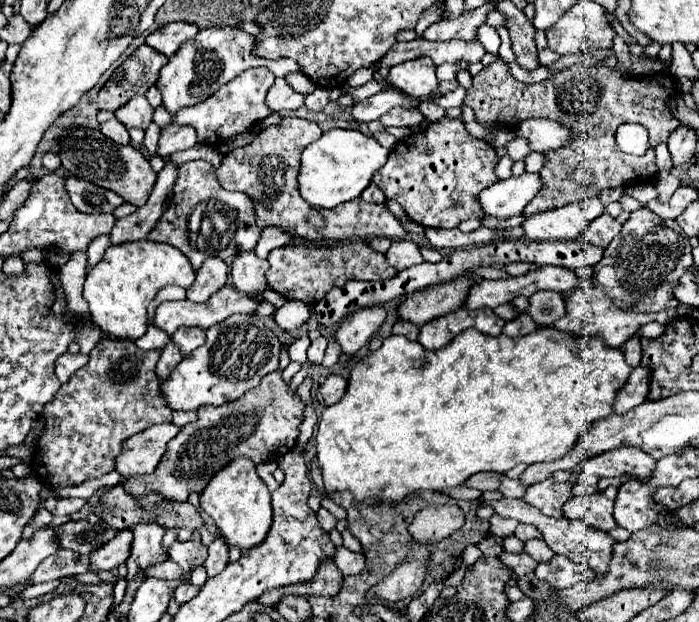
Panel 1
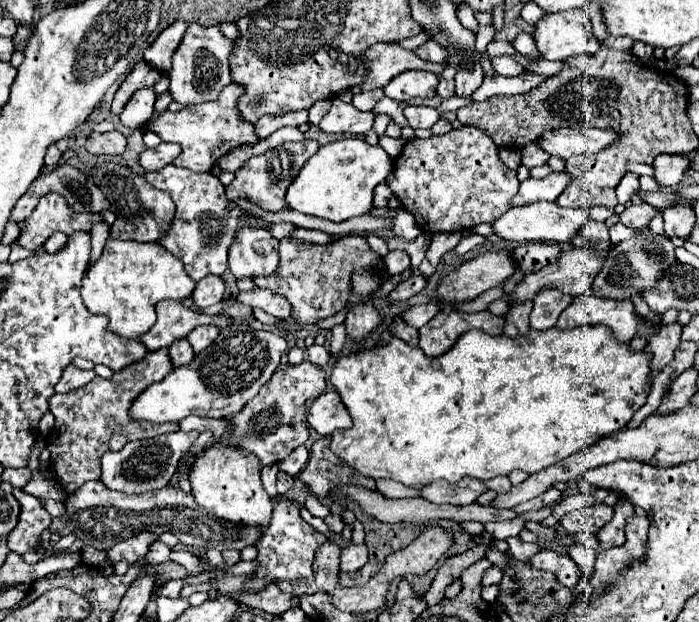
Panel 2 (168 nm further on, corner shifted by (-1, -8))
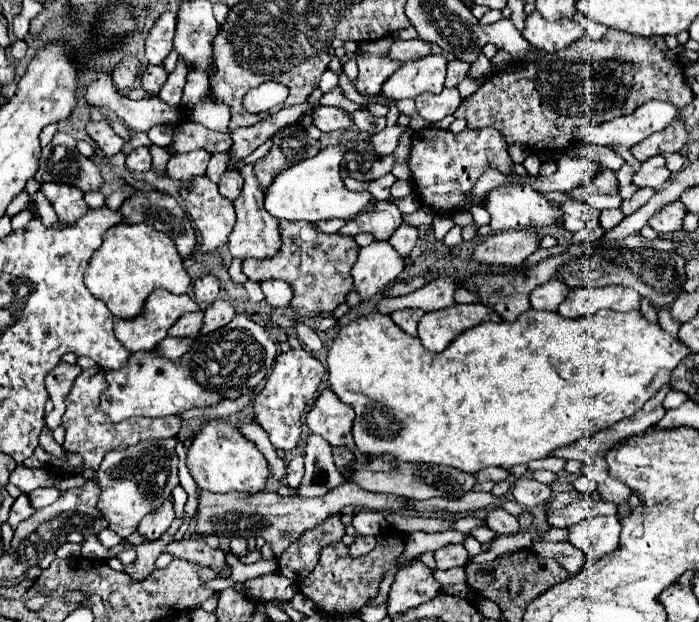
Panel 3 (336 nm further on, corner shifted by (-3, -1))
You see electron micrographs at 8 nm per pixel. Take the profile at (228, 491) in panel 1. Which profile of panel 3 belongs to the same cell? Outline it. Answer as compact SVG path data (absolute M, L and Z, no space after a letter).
M223 418L205 422L187 448L187 468L197 486L207 492L261 492L269 474L267 466L265 456L243 436L243 432L239 432L239 426Z

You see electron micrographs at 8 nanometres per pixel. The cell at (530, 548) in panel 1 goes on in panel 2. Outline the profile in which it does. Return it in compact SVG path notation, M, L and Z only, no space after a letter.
M509 537L507 543L509 543L511 557L517 561L523 561L523 563L527 563L537 551L541 551L541 547L537 543L525 543L519 537Z

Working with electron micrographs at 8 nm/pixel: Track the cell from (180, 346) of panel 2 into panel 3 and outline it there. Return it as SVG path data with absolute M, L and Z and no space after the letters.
M203 310L199 312L189 312L187 316L181 316L179 322L173 324L169 336L175 336L175 338L185 338L185 336L193 336L199 332L203 324Z

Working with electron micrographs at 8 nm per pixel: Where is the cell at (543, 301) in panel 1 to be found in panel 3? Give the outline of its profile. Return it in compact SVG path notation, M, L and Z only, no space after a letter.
M551 278L549 282L537 286L531 292L531 308L555 312L559 308L559 304L567 298L567 292L569 292L567 284L563 284L561 280Z

